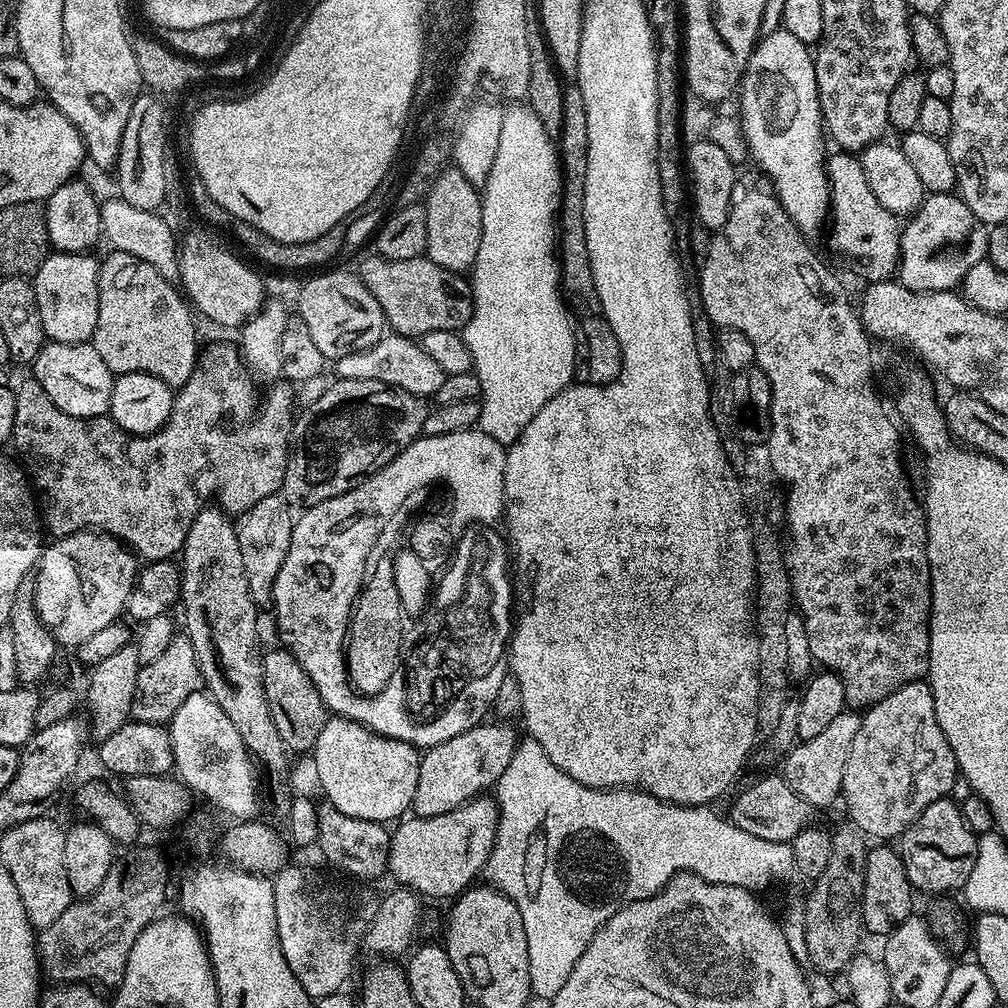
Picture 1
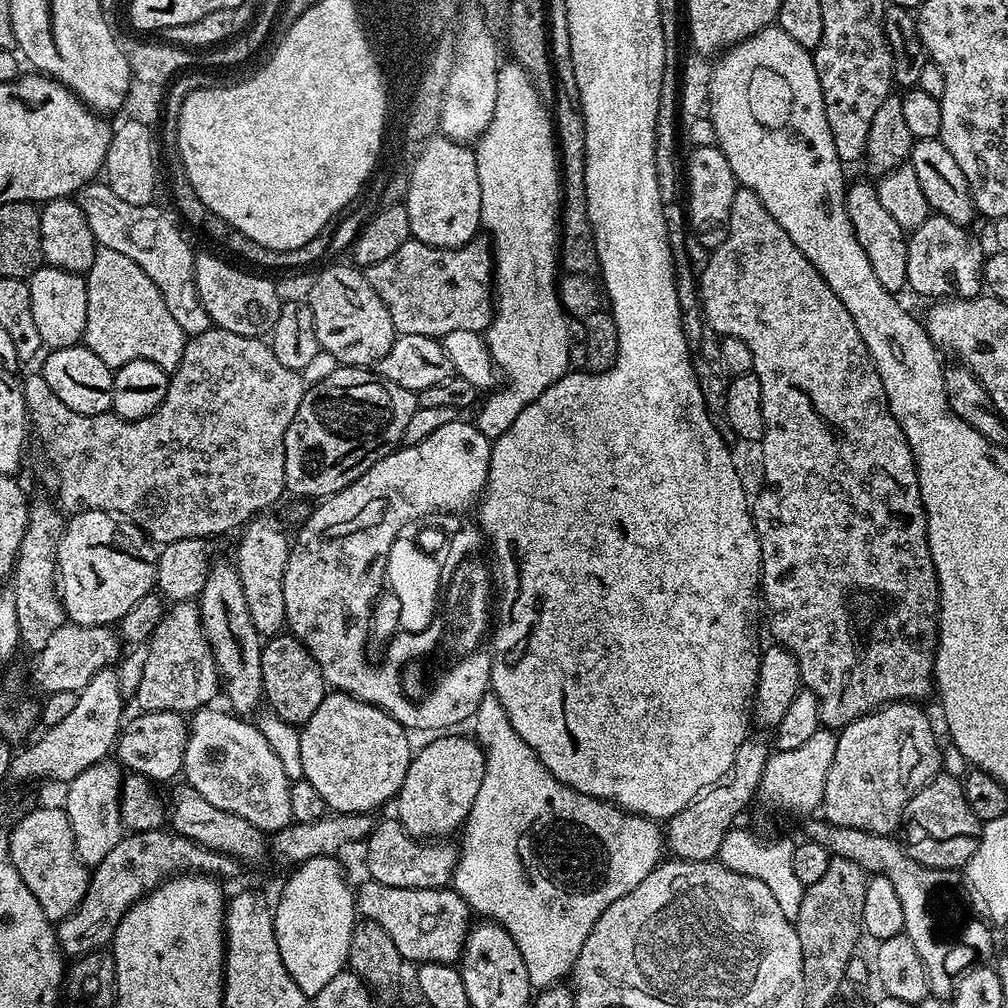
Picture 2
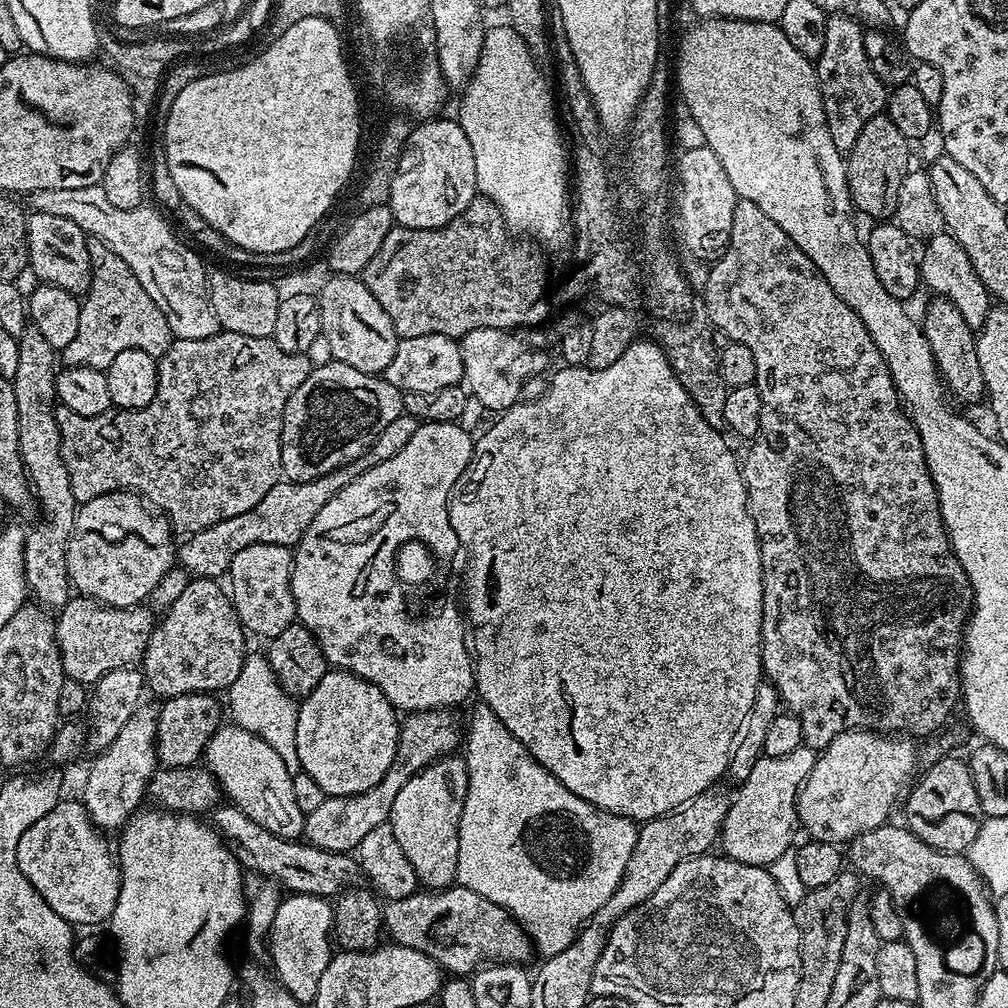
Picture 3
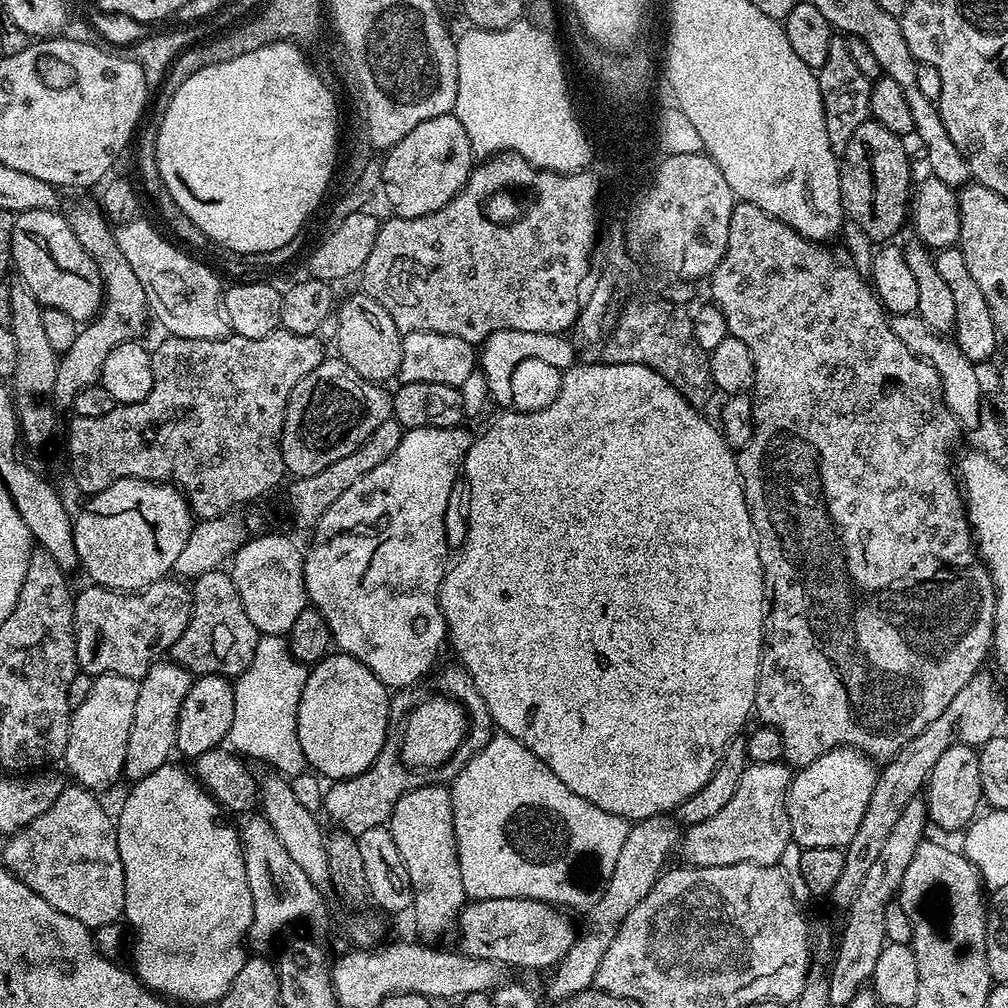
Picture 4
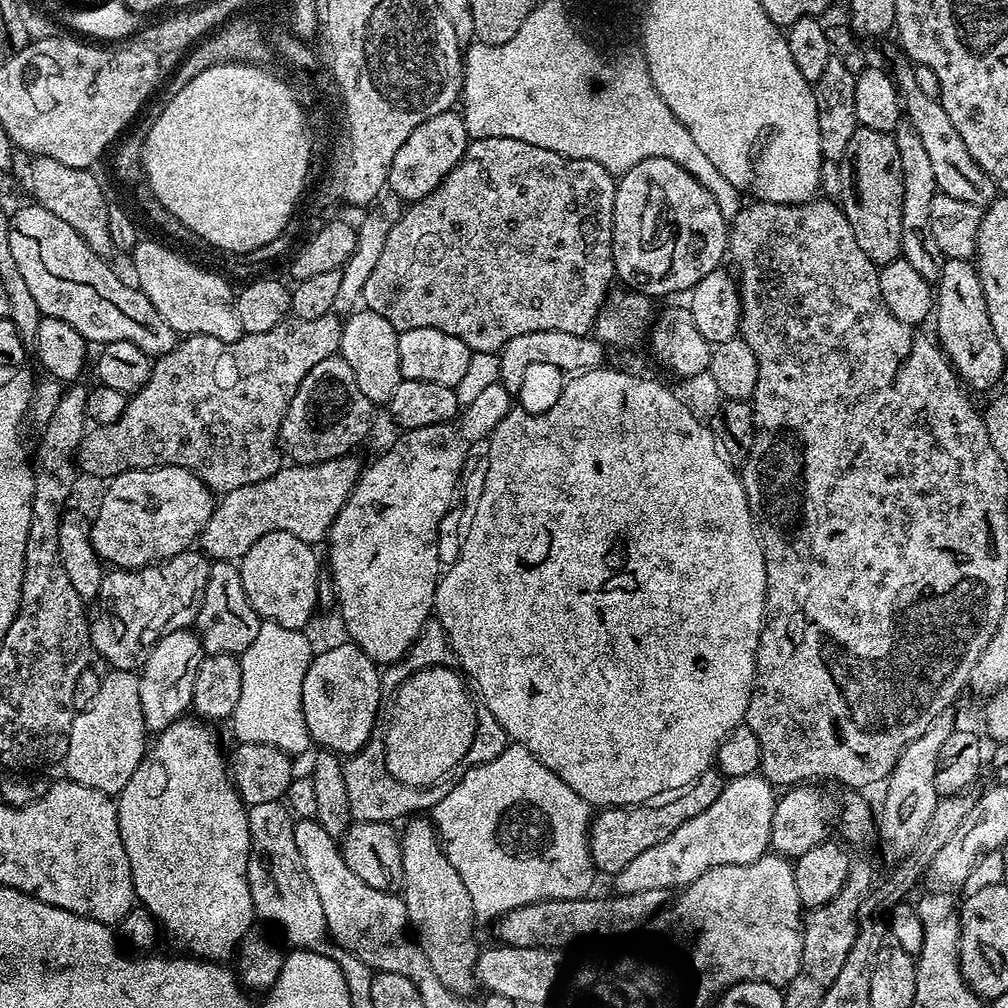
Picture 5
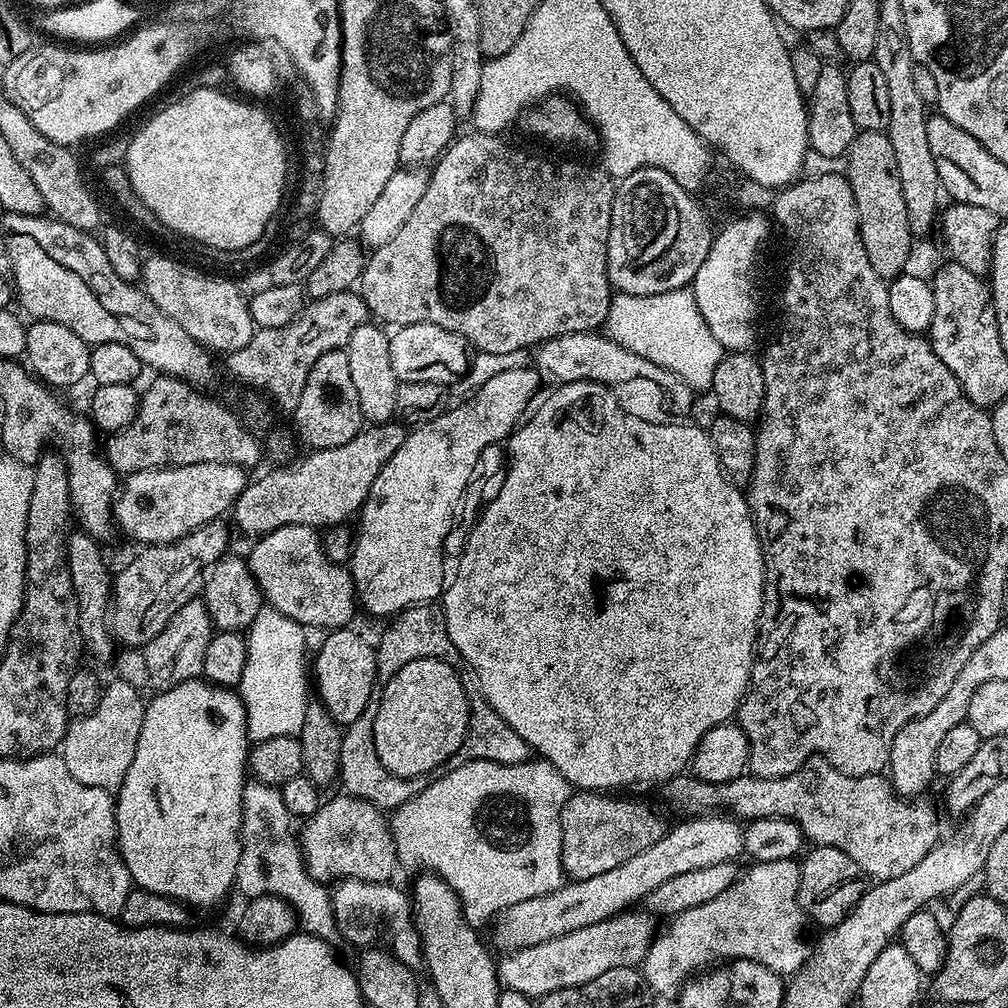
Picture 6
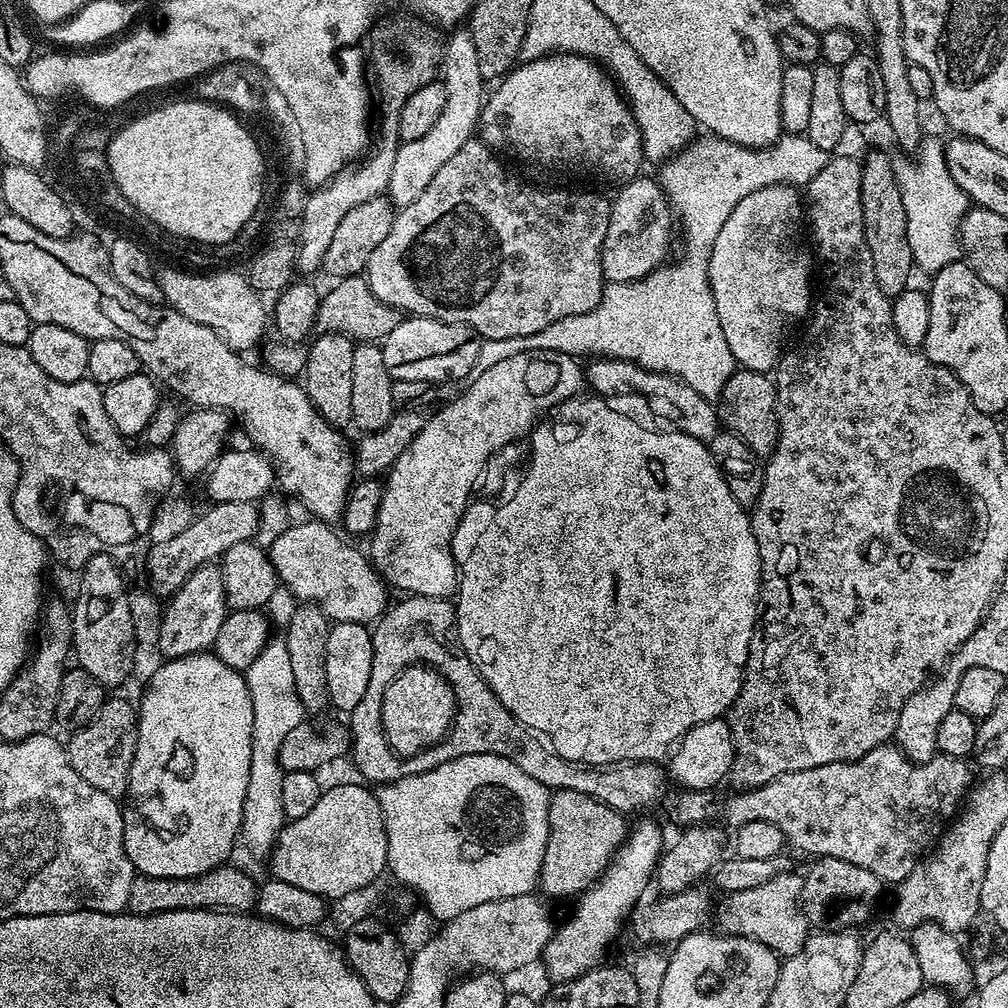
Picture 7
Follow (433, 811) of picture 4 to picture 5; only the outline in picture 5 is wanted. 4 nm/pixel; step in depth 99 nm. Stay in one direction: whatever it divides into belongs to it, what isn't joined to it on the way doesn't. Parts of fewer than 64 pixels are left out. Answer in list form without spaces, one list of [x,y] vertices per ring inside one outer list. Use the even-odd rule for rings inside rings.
[[[412,818],[407,824],[408,829],[400,836],[400,849],[404,871],[402,895],[408,923],[434,974],[442,978],[442,986],[457,994],[468,994],[472,984],[474,988],[476,959],[480,957],[482,948],[476,945],[477,925],[466,882],[462,882],[462,878],[458,878],[458,870],[450,866],[450,858],[446,858],[431,819]]]

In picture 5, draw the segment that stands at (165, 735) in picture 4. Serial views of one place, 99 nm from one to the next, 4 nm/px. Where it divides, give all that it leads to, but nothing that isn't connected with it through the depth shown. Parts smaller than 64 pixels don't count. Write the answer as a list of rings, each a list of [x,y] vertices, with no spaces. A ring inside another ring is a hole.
[[[188,628],[166,634],[152,647],[140,676],[142,718],[149,733],[159,734],[191,709],[194,678],[198,678],[198,666],[204,661],[205,655],[200,637]]]

